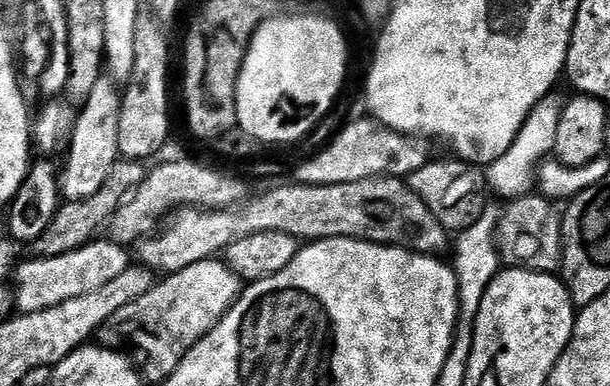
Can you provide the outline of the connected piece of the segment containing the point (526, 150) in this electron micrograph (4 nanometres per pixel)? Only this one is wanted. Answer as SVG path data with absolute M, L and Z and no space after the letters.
M552 92L531 111L530 117L523 125L515 143L490 166L486 167L485 173L492 191L495 190L506 200L528 197L536 189L539 167L545 159L554 151L555 141L559 132L559 122L563 118L564 107L559 104L558 93Z

